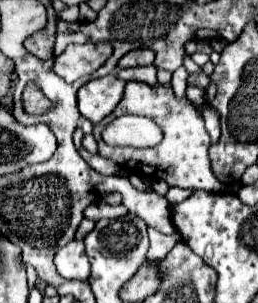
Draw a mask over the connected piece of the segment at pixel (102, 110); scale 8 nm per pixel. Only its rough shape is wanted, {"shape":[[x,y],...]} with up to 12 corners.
{"shape":[[115,73],[85,83],[79,113],[97,125],[121,101],[125,83]]}

